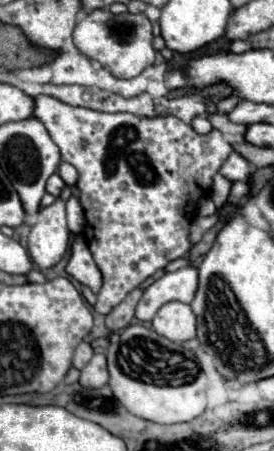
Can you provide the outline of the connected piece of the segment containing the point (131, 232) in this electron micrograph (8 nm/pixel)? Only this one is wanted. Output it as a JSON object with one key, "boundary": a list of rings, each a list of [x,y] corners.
{"boundary":[[[35,96],[33,114],[39,118],[51,140],[61,150],[61,160],[77,168],[79,180],[79,202],[85,210],[87,222],[87,246],[93,254],[97,268],[103,274],[103,286],[97,294],[95,310],[109,314],[131,290],[135,290],[145,278],[163,270],[171,260],[183,258],[191,250],[189,224],[195,216],[197,200],[209,192],[213,176],[231,154],[233,146],[223,138],[219,130],[209,134],[197,134],[189,124],[175,116],[141,118],[129,112],[97,112],[81,106],[65,104],[53,96]]]}

